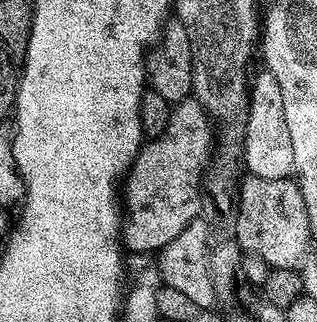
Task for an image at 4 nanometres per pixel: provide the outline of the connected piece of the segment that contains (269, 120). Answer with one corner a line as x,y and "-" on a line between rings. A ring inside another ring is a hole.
268,69
251,81
248,98
248,123
244,126
242,162
253,178
278,180
294,171
294,147
290,144
290,131
286,128
286,108
282,108
282,88

